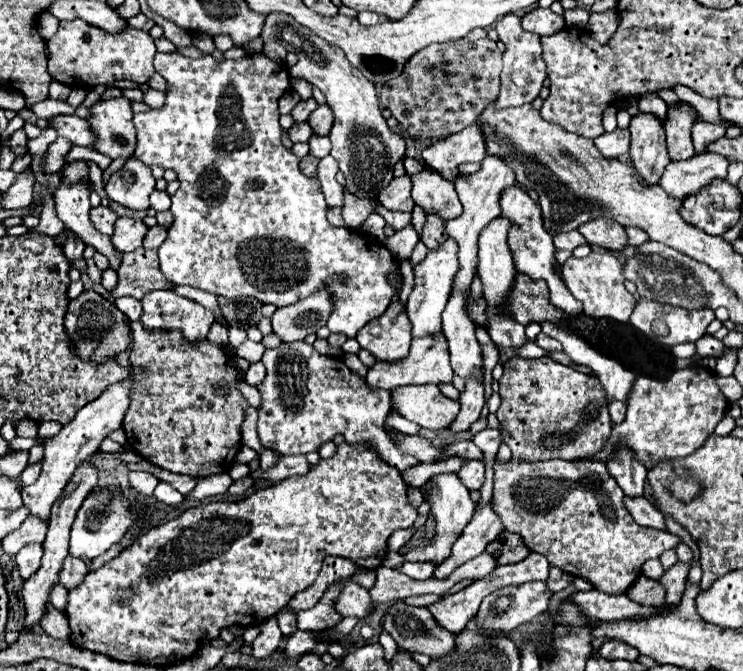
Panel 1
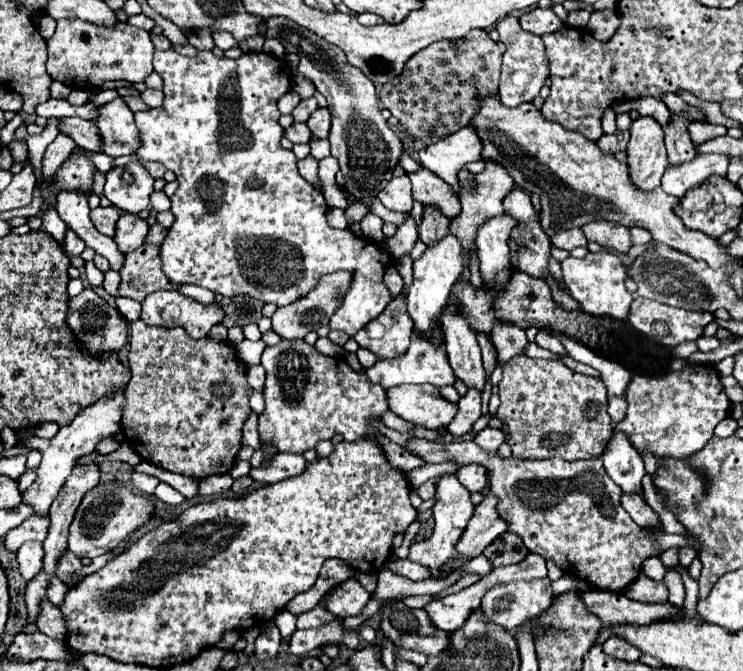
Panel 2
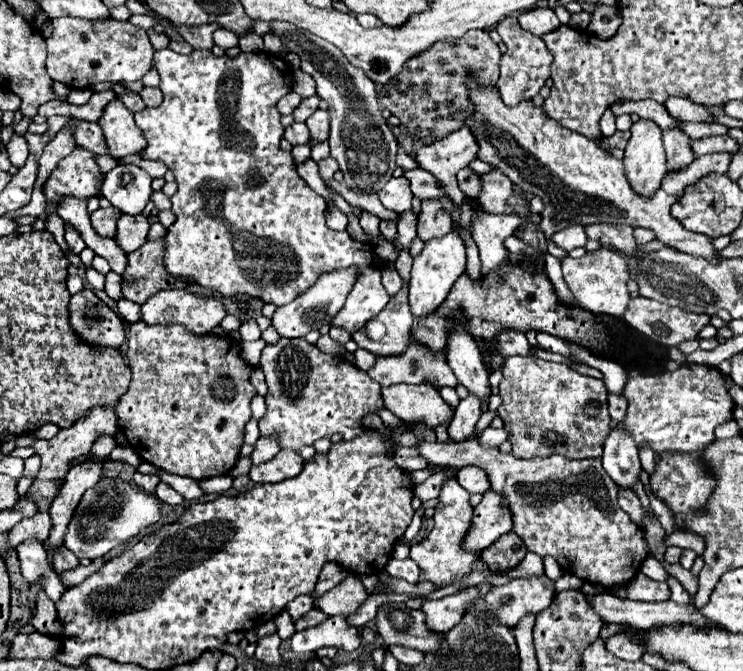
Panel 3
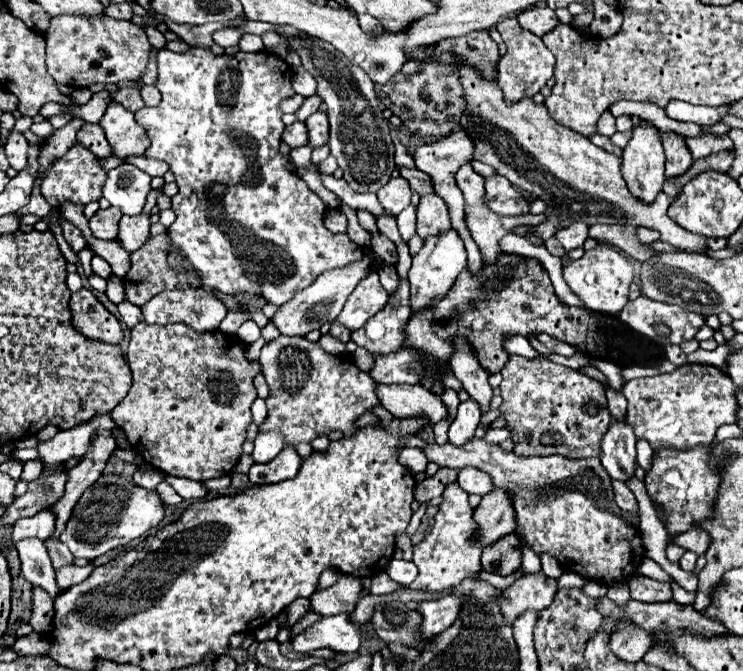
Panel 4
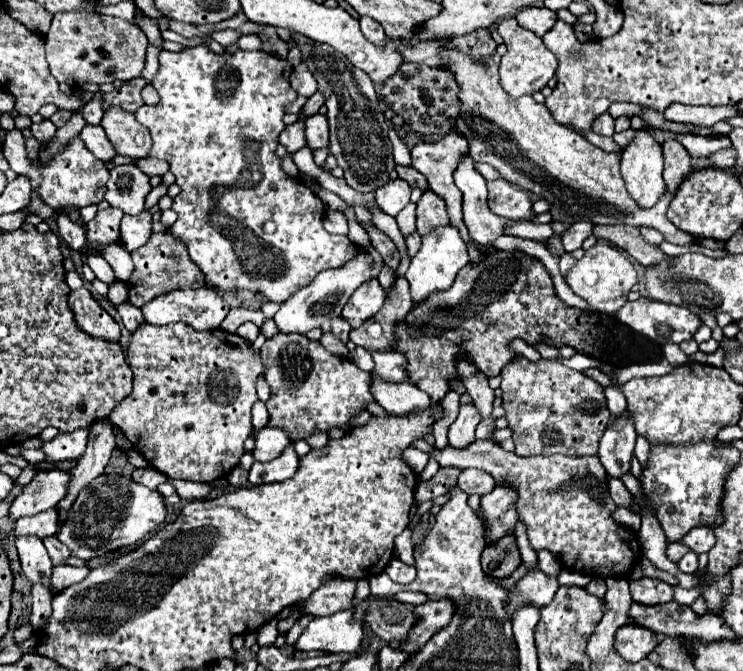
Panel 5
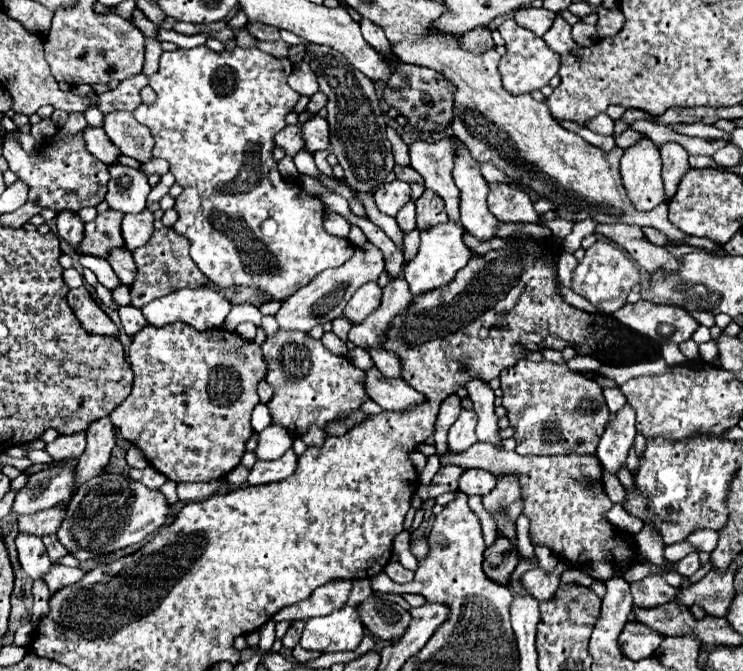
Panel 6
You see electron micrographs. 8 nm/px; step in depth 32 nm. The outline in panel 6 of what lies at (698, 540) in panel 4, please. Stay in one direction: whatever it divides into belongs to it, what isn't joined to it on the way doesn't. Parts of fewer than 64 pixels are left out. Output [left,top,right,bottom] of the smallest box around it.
[686,528,718,552]

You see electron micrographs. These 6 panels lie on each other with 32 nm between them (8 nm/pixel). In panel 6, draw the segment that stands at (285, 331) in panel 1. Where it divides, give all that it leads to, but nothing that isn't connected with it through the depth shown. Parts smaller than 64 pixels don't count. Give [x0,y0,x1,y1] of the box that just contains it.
[276,242,384,332]

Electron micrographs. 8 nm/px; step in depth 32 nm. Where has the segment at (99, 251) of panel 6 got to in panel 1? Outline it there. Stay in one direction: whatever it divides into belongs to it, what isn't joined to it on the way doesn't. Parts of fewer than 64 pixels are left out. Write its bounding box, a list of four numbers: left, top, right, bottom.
[90,206,118,234]

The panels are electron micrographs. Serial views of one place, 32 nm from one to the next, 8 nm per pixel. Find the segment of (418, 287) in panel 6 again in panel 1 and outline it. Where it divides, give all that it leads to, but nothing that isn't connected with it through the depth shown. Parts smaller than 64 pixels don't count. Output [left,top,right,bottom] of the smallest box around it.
[406,238,458,336]

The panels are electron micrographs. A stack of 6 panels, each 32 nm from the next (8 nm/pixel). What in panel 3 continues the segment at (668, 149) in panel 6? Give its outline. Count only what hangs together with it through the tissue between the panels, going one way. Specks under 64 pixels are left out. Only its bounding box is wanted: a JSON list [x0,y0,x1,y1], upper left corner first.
[664,126,694,170]

